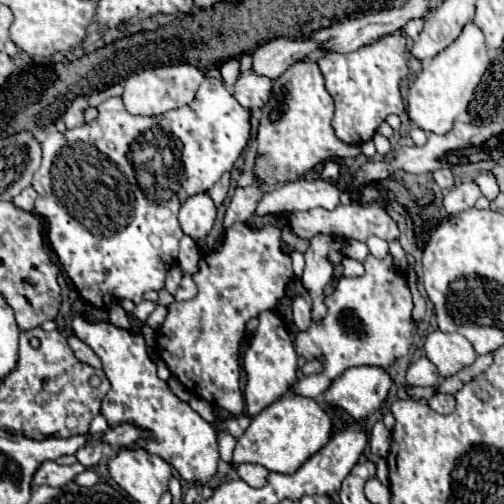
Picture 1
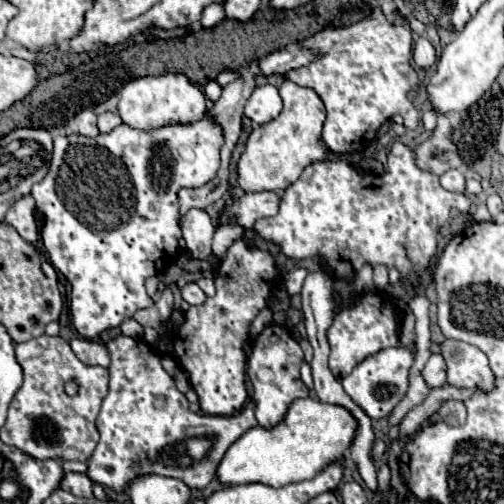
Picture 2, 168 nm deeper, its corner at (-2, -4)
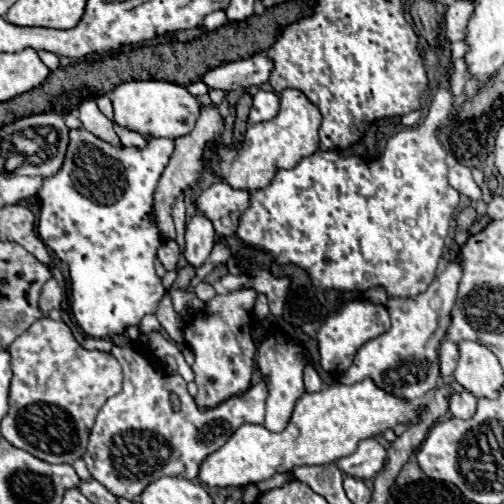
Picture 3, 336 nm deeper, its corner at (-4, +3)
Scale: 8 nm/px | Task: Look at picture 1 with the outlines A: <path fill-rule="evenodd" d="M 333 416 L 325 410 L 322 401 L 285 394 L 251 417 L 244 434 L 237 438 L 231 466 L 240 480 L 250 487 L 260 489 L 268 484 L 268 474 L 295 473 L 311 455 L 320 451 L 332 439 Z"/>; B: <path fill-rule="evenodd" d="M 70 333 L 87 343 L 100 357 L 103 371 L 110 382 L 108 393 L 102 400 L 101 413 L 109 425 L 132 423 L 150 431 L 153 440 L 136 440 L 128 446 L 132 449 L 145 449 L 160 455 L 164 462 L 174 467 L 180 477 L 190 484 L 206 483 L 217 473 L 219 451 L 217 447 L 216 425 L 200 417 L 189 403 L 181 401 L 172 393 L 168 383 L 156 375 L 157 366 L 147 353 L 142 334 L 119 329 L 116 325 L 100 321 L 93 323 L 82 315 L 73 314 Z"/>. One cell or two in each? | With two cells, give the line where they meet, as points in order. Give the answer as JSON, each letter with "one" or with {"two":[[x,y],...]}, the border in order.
{"A":{"two":[[234,467],[239,463],[257,463],[271,471]]},"B":"one"}

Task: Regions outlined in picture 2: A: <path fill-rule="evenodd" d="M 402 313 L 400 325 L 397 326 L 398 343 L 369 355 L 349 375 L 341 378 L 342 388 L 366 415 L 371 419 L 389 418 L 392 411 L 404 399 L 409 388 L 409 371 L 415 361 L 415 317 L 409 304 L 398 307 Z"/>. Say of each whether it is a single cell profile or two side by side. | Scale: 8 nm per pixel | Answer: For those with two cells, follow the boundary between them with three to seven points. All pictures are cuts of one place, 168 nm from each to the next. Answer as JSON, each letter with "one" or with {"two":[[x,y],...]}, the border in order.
{"A":"one"}

